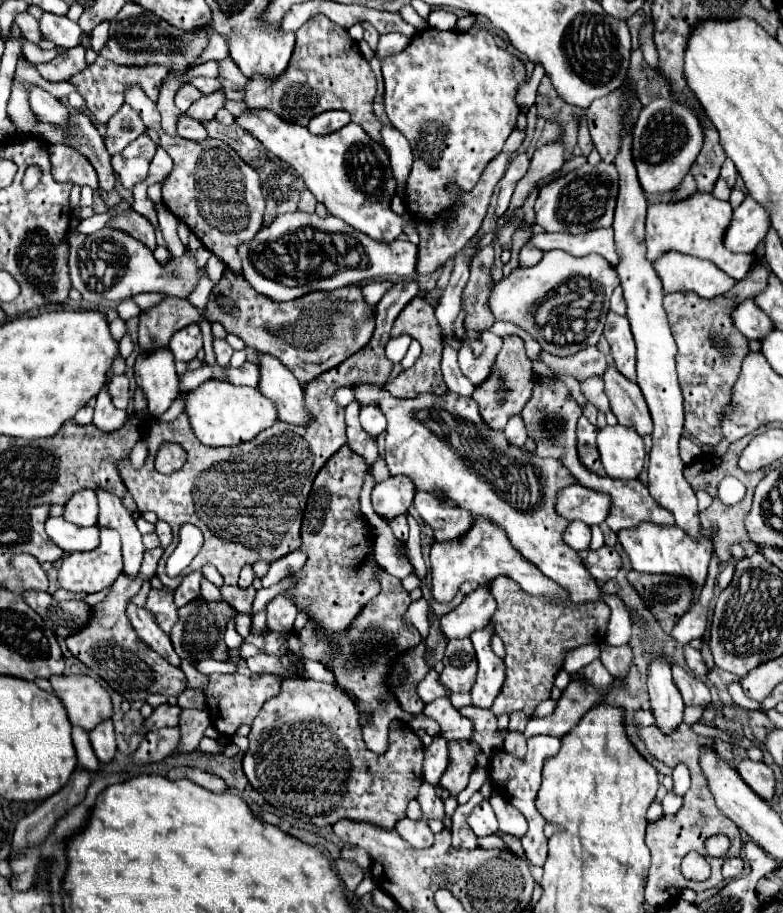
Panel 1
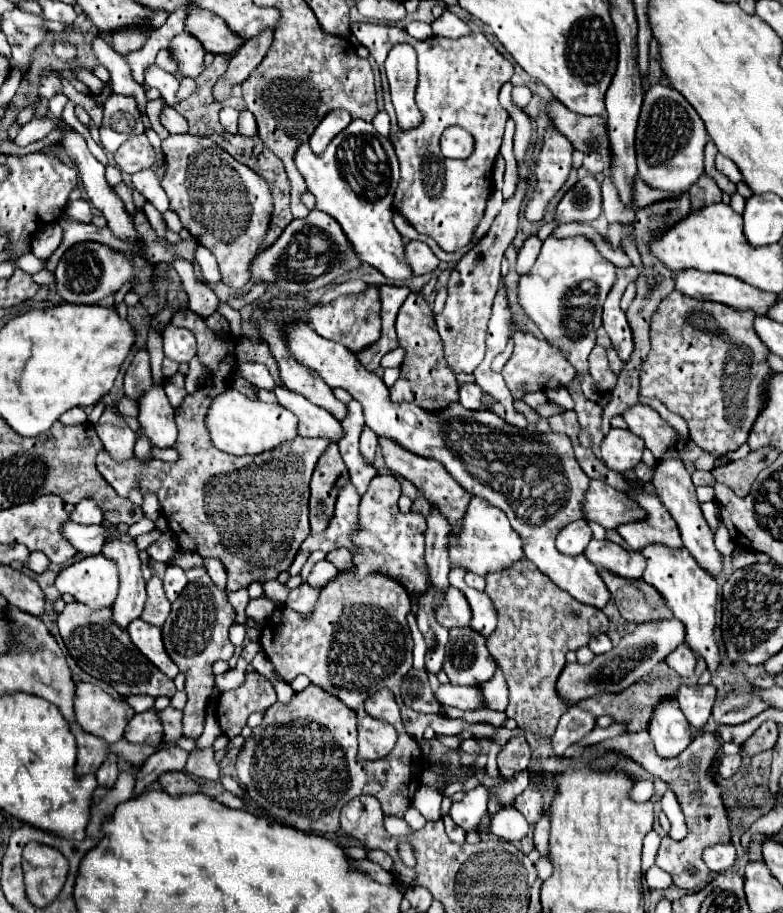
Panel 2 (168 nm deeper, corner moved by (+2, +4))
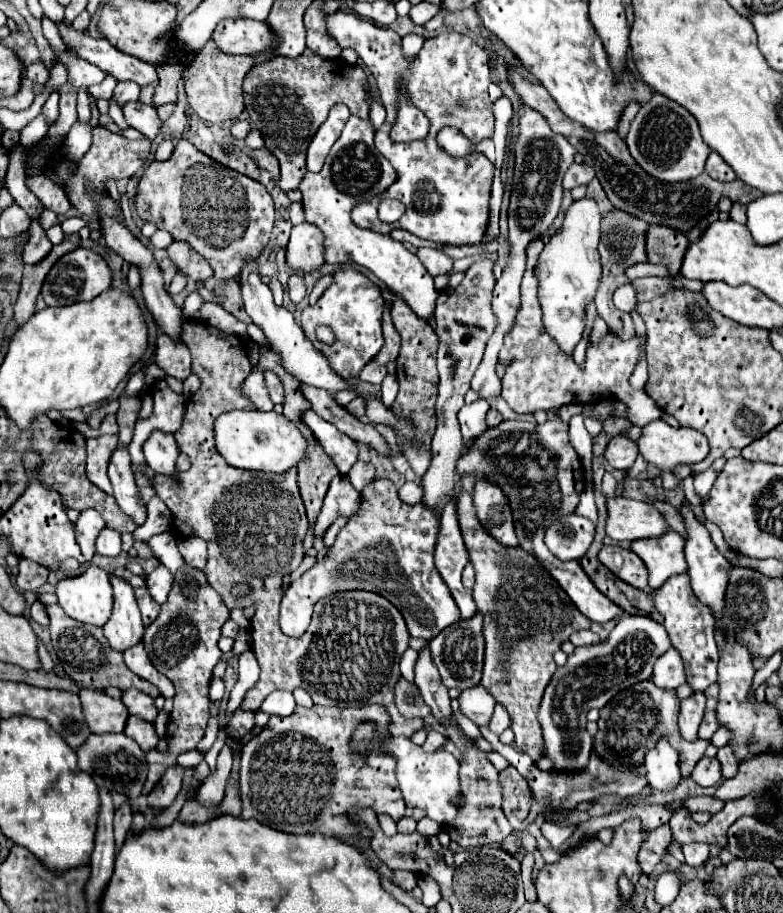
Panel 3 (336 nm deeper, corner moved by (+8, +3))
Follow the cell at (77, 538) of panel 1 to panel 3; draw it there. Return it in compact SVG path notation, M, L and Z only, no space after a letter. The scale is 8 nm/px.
M109 527L101 529L101 535L97 535L97 553L99 555L107 555L107 557L119 555L121 553L119 531L113 531Z

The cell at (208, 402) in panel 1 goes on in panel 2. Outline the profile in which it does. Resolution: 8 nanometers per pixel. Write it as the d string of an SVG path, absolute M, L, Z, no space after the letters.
M227 388L221 396L217 396L207 414L207 428L213 444L227 454L245 456L245 454L261 454L279 448L285 442L295 440L297 436L297 418L289 410L279 404L253 402L235 388Z

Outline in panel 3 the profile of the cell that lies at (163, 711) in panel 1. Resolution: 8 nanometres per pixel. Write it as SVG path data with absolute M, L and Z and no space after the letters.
M131 715L127 719L127 725L125 725L125 731L123 733L129 735L133 741L137 741L137 745L143 751L151 751L159 743L159 737L155 733L155 725L153 723L147 723L147 721L141 721L135 715Z

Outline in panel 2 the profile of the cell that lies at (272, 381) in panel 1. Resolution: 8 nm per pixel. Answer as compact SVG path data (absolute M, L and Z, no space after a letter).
M281 386L275 388L275 396L283 408L291 410L299 418L299 436L327 438L335 444L343 438L345 432L341 422L327 414L327 410L319 410L319 406L315 406L301 394L295 394Z

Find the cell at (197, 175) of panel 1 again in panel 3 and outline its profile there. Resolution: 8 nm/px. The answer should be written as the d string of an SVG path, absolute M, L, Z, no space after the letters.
M181 139L173 155L165 163L151 163L137 187L137 211L141 219L153 221L159 229L169 231L177 241L187 241L197 253L201 253L209 265L213 267L213 277L227 281L235 279L241 273L241 267L245 263L251 263L253 259L259 257L263 247L267 245L273 229L273 199L267 193L267 189L257 183L255 179L249 179L247 175L241 175L229 167L223 167L221 163L209 159L205 153L197 151L189 141Z

